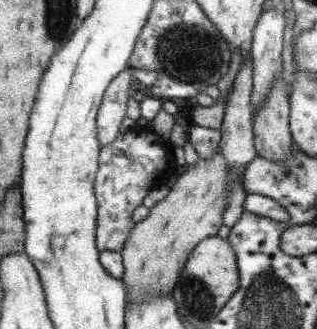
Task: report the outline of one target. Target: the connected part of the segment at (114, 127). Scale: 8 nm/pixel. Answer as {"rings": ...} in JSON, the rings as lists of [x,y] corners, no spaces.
{"rings":[[[128,66],[107,88],[98,111],[97,123],[101,148],[112,144],[120,134],[119,125],[126,117],[131,82],[133,82],[132,69]]]}

